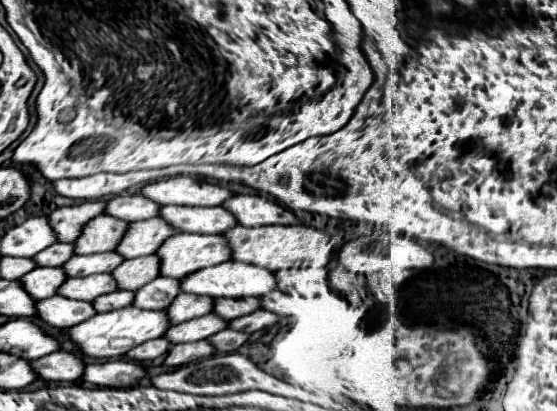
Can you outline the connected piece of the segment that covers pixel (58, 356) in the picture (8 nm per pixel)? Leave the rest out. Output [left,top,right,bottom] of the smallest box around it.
[32,351,86,381]

